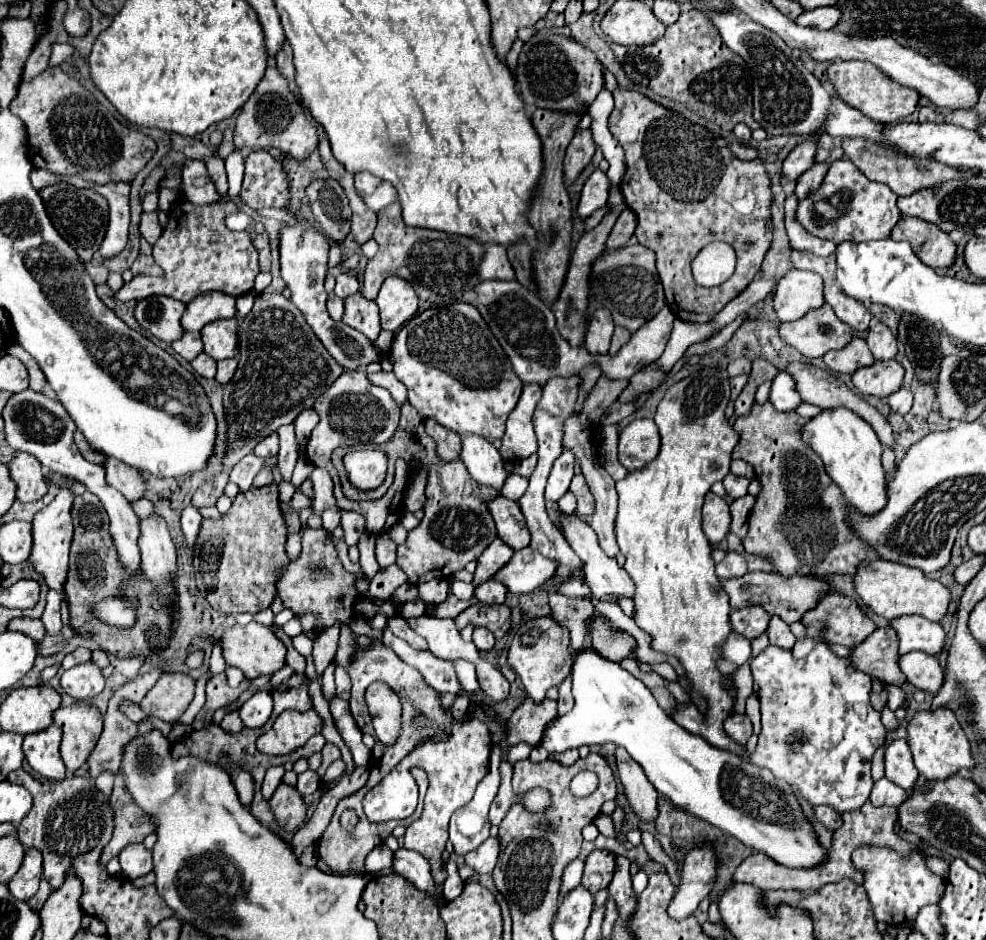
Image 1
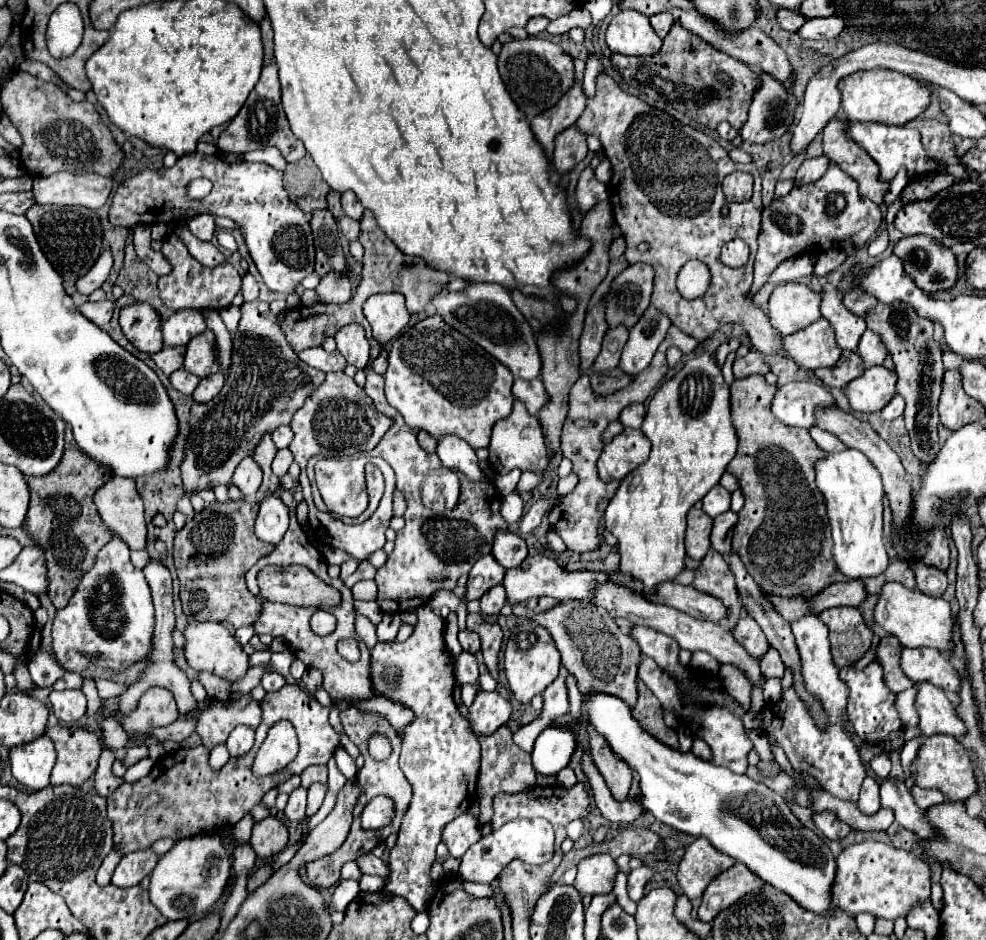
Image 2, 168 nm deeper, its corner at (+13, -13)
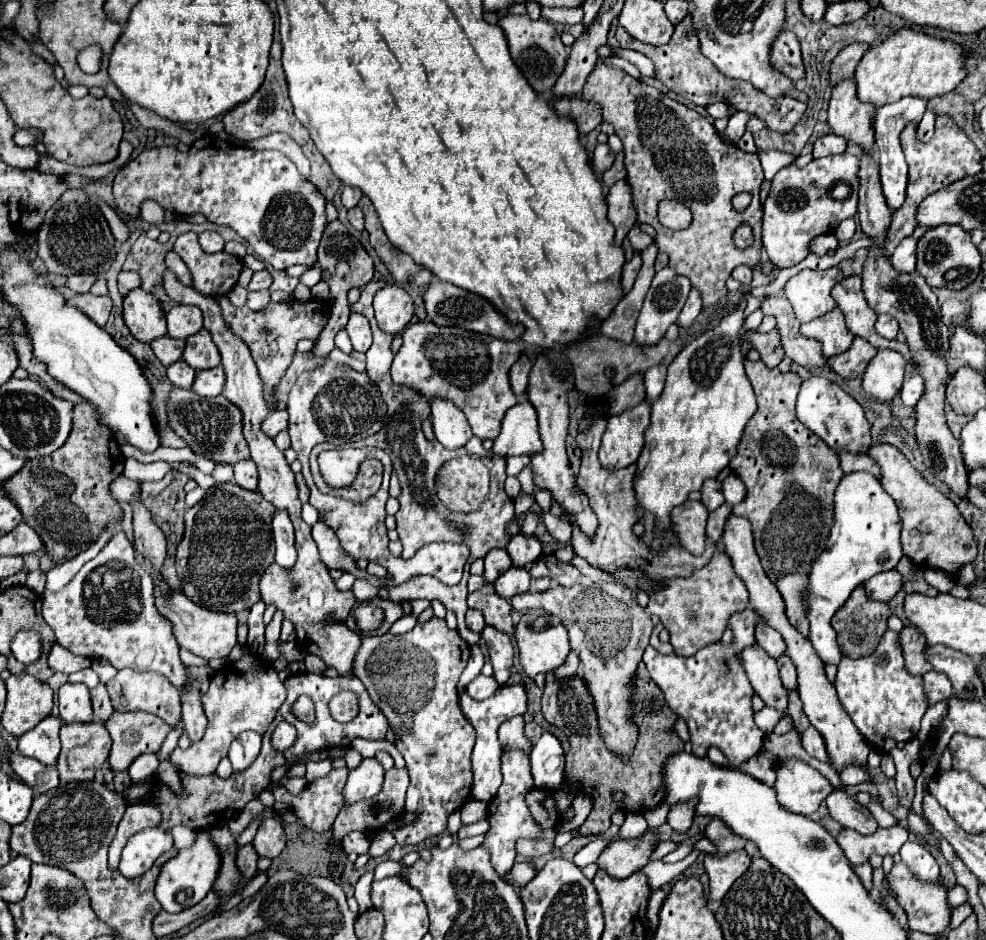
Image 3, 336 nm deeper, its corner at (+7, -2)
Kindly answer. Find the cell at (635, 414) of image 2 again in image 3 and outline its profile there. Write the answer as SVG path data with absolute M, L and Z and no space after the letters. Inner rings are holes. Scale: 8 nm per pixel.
M654 365L652 369L646 371L644 375L644 385L646 385L646 397L650 401L654 401L664 387L664 379L666 379L666 367L664 365Z

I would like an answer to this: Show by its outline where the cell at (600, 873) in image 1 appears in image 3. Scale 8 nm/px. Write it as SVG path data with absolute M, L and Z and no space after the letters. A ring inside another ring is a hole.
M646 831L636 839L612 841L600 855L598 867L616 879L624 879L640 871L648 861L658 843L658 835Z

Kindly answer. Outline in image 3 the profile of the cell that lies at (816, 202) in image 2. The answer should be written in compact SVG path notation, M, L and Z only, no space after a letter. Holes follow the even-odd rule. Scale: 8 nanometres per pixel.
M850 151L810 161L806 167L780 169L770 187L764 209L762 243L770 261L776 267L792 267L808 255L808 245L814 237L830 233L840 221L856 215L858 205L858 157Z

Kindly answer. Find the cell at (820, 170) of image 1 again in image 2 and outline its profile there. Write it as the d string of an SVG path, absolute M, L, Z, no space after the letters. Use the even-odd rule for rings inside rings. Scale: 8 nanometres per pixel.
M826 156L820 158L812 158L812 160L804 160L802 166L796 172L796 180L794 186L802 186L802 184L812 184L814 180L820 180L822 174L826 174L830 160Z

